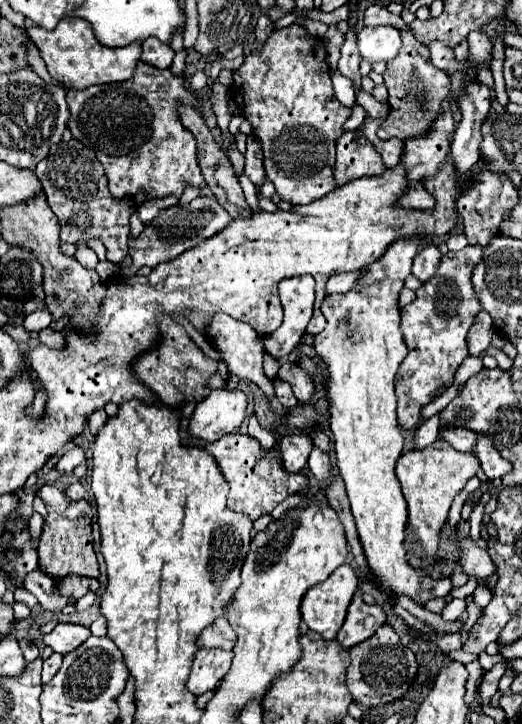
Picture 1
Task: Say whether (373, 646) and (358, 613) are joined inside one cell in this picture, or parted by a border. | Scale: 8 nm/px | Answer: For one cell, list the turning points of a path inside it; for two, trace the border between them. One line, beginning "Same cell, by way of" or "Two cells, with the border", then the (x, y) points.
Two cells, with the border (348, 650), (350, 650), (350, 647), (356, 646), (374, 635), (386, 623)

